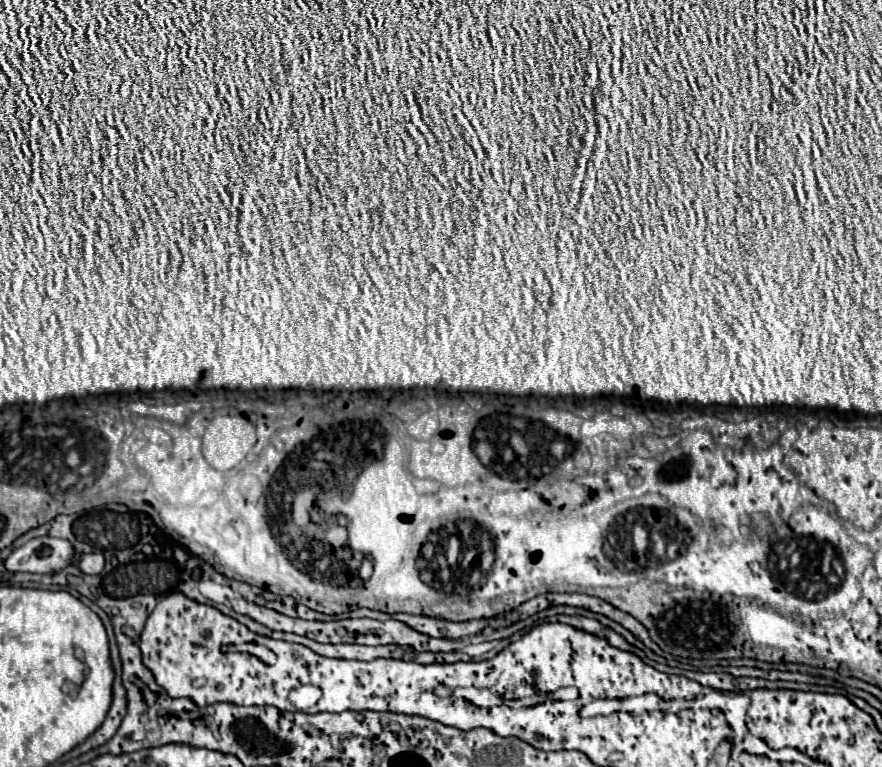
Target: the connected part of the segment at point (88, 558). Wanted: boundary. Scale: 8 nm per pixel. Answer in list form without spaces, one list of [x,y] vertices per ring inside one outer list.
[[[102,553],[82,555],[82,559],[80,559],[80,569],[82,569],[82,573],[86,573],[86,575],[98,575],[98,573],[102,573],[102,569],[104,569],[104,557],[102,557]]]

